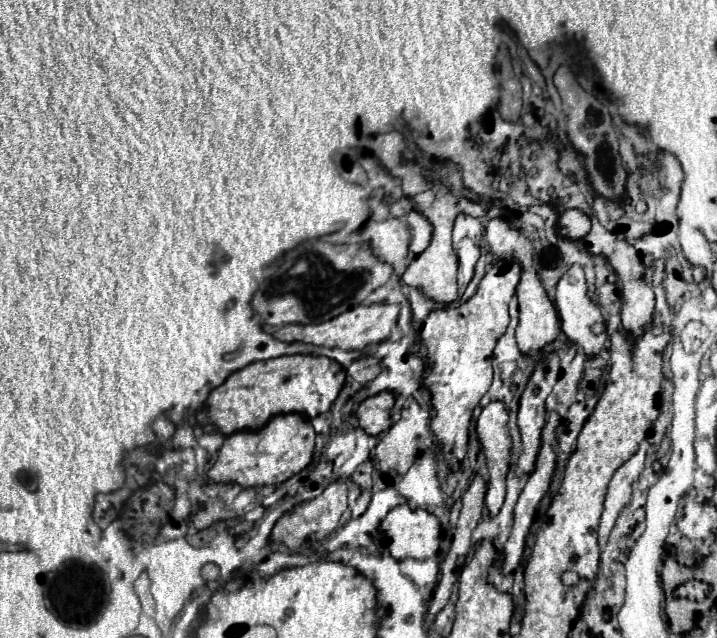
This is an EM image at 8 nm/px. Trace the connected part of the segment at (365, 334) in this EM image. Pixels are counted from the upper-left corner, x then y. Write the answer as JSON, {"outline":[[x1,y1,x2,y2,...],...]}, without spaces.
{"outline":[[370,304,370,306,354,306,352,310,320,324,288,324,278,328,272,336,282,342,304,342,326,348,342,348,342,350,364,350,368,344,378,344,384,340,398,340,400,330,396,326,400,306,398,304]]}

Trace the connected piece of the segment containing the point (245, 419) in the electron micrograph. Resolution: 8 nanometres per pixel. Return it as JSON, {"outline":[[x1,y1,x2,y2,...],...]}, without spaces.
{"outline":[[296,354,254,362,234,372,222,386,214,388,196,418,204,426,212,422,224,436,234,432,260,430,268,424,270,418,280,414,300,414,312,420,330,410,332,402,342,390,344,378,346,370,324,356]]}

